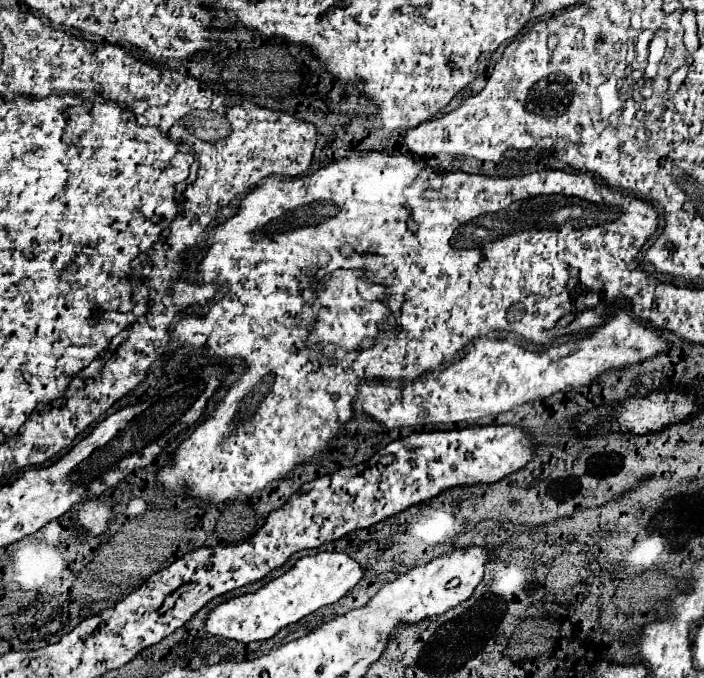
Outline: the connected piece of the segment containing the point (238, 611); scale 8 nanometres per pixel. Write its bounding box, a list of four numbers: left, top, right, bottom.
[204,551,362,643]

